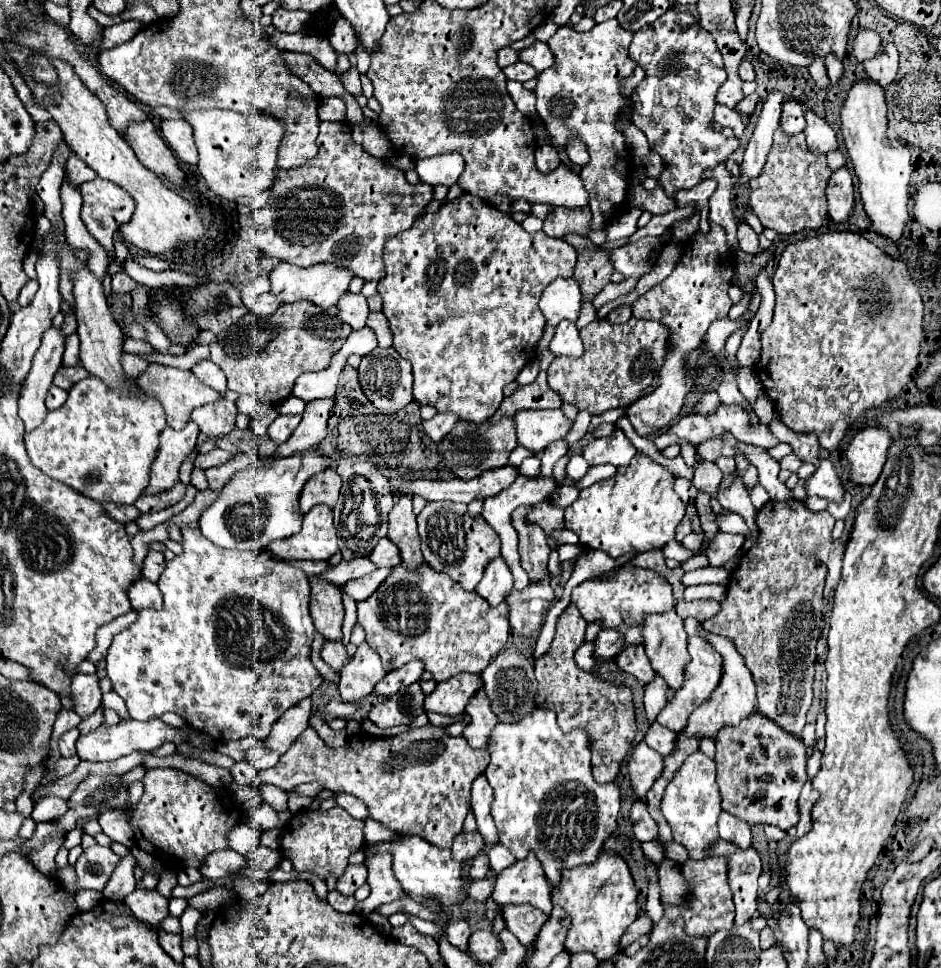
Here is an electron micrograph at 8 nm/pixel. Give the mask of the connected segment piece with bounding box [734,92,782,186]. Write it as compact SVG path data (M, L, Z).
M772 92L768 96L766 104L762 106L760 120L758 120L758 124L754 128L754 136L752 136L752 140L746 146L746 152L744 152L740 178L734 182L734 186L744 186L750 180L760 176L760 172L762 172L762 168L766 164L770 146L772 146L772 134L778 128L780 106L782 106L782 94L780 92Z

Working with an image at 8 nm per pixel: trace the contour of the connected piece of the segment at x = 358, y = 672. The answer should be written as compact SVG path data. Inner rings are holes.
M362 642L348 666L340 672L340 696L344 702L362 702L372 694L374 686L384 678L386 670L380 662L380 656Z

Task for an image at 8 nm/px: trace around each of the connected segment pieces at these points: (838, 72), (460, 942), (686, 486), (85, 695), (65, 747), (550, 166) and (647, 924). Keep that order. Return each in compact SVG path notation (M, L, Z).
M828 54L826 58L824 58L824 62L826 62L826 68L828 68L828 76L830 76L830 82L834 84L834 86L838 86L840 84L840 80L842 80L842 62L840 60L836 60L836 56L834 54Z
M454 918L448 924L448 928L446 928L448 942L452 946L456 946L458 950L462 950L462 952L468 952L468 938L470 938L470 934L472 934L472 930L470 930L468 922L462 920L462 918Z
M675 477L674 490L685 504L696 503L698 490L694 487L691 481L685 478Z
M76 674L72 680L72 700L76 704L76 714L88 718L100 708L102 692L96 674Z
M78 728L66 730L66 734L62 734L62 738L58 740L62 756L74 756L76 754L76 740L78 740L78 736L80 736Z
M542 144L536 150L536 168L542 174L550 174L552 170L556 170L560 166L560 158L558 152L550 146L550 144Z
M642 912L642 914L632 922L632 926L628 926L626 934L624 934L622 940L620 940L620 946L624 948L624 946L632 944L634 940L638 940L640 936L650 934L650 932L652 932L652 920L650 920L650 916L648 916L646 912Z

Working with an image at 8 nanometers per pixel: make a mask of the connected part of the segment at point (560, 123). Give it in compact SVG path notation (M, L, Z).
M608 20L604 24L596 24L590 32L572 32L572 28L562 26L552 40L548 40L548 46L556 58L554 66L538 74L538 86L536 86L536 112L544 120L548 132L552 134L554 142L564 148L564 144L572 136L580 136L590 152L590 164L582 168L580 178L590 192L590 210L592 210L592 230L600 230L606 224L612 222L618 214L616 210L626 208L626 196L628 196L628 182L624 180L626 174L632 170L632 156L630 150L624 144L624 136L616 130L616 118L618 112L628 104L620 96L620 80L630 76L636 68L636 62L628 54L628 46L632 42L632 32L624 32L616 20Z

